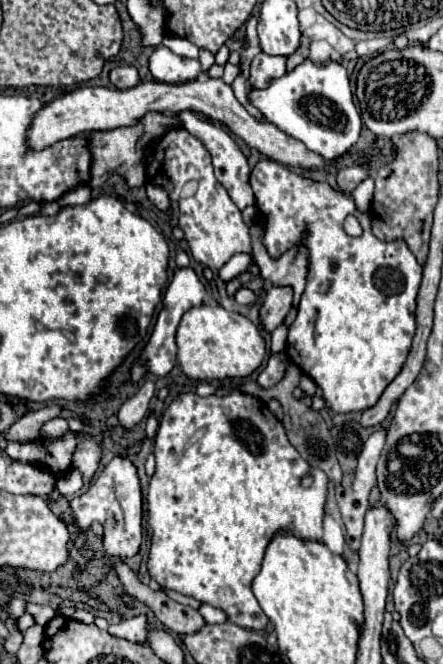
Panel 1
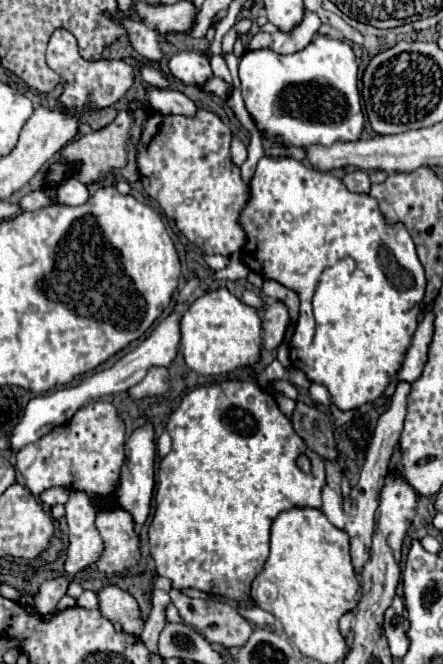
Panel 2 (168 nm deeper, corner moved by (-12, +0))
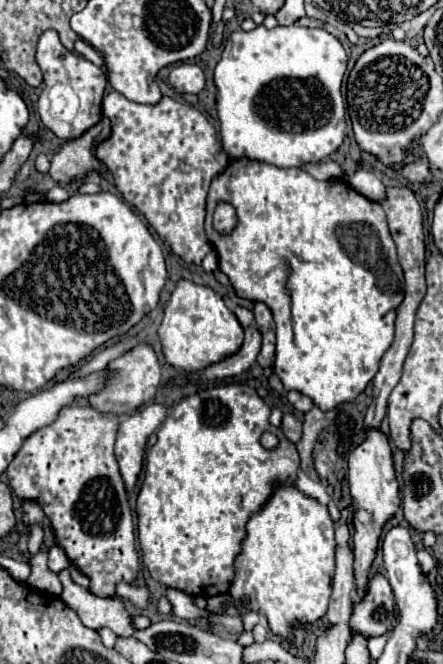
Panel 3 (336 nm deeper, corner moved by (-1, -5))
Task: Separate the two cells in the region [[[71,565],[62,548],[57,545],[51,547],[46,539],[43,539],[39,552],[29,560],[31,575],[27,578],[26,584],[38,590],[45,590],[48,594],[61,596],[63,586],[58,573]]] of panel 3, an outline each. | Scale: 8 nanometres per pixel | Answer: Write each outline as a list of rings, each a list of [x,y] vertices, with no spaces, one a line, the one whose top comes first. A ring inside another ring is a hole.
[[[43,539],[40,544],[39,552],[29,560],[31,575],[27,578],[26,584],[38,590],[45,590],[48,594],[61,596],[63,586],[58,578],[58,573],[51,571],[48,565],[50,549],[51,546],[49,543],[46,542],[46,539]]]
[[[54,545],[49,551],[48,565],[51,571],[59,573],[61,570],[64,570],[65,567],[70,567],[72,564],[71,561],[67,559],[63,549]]]

